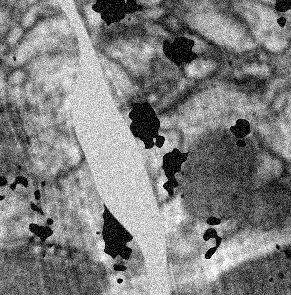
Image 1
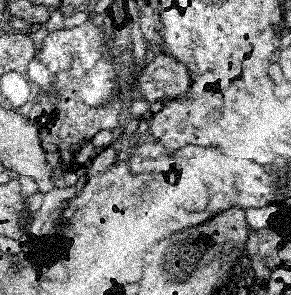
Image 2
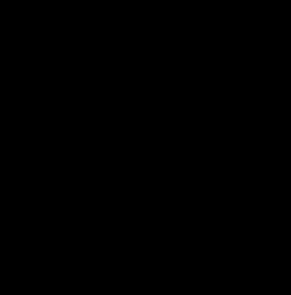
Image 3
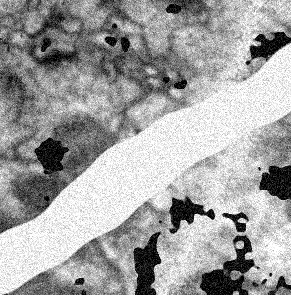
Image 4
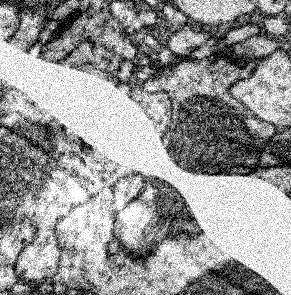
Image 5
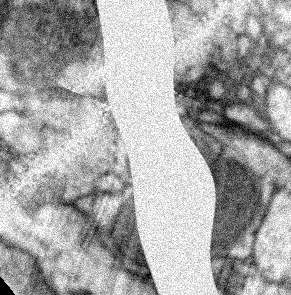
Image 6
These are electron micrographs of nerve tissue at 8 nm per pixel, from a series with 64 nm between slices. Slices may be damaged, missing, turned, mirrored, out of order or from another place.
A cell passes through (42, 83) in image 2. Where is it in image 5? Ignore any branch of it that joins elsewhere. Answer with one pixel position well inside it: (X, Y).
(51, 147)

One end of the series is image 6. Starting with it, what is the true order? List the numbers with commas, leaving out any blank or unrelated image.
6, 5, 1, 4, 2

